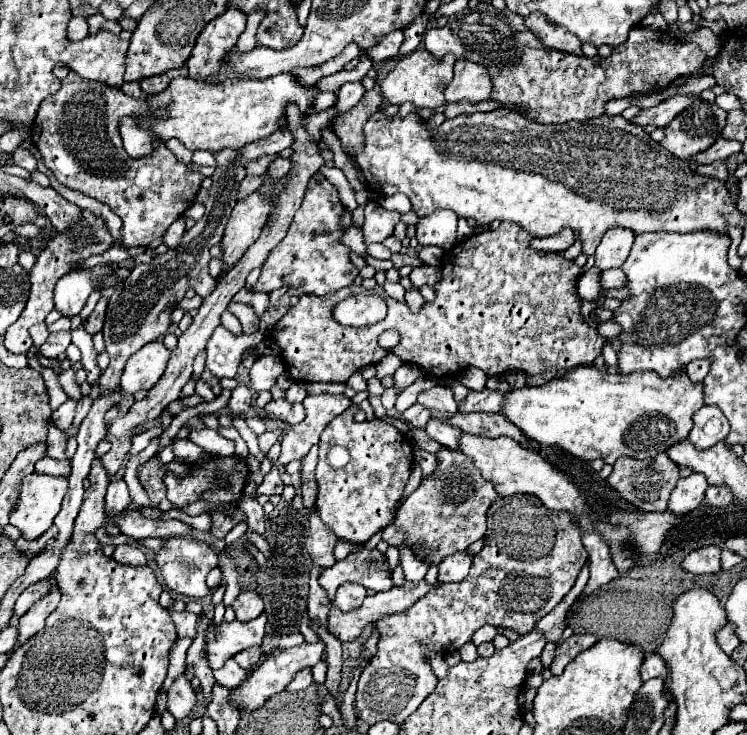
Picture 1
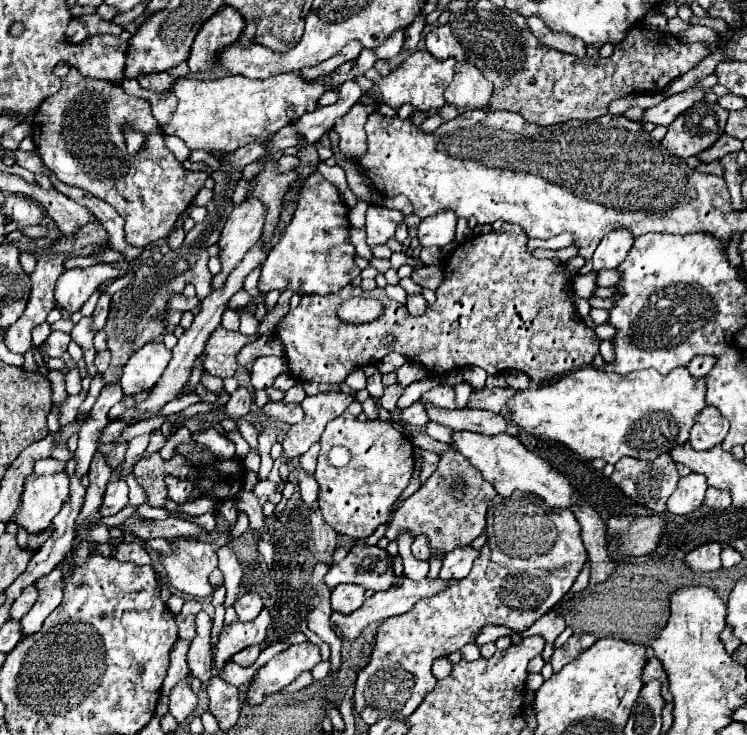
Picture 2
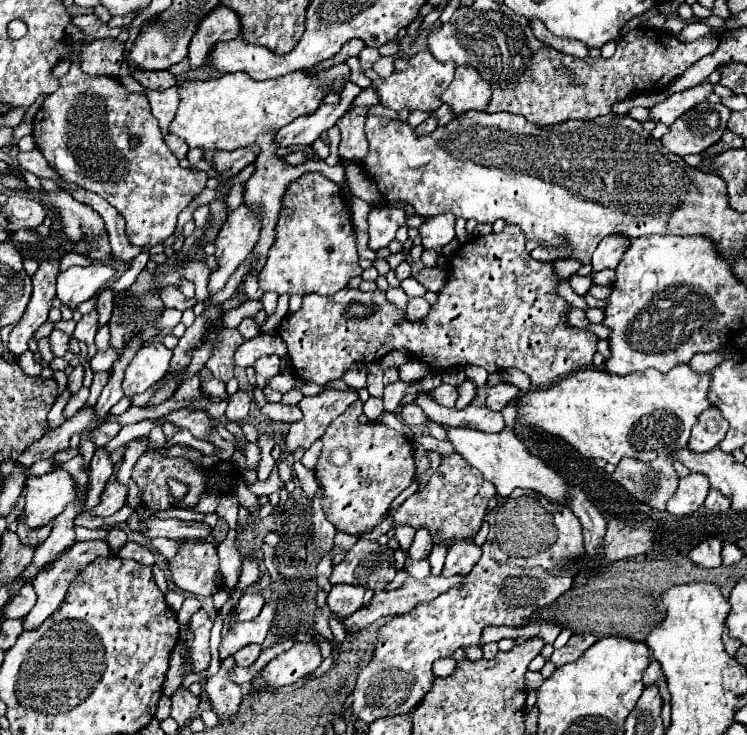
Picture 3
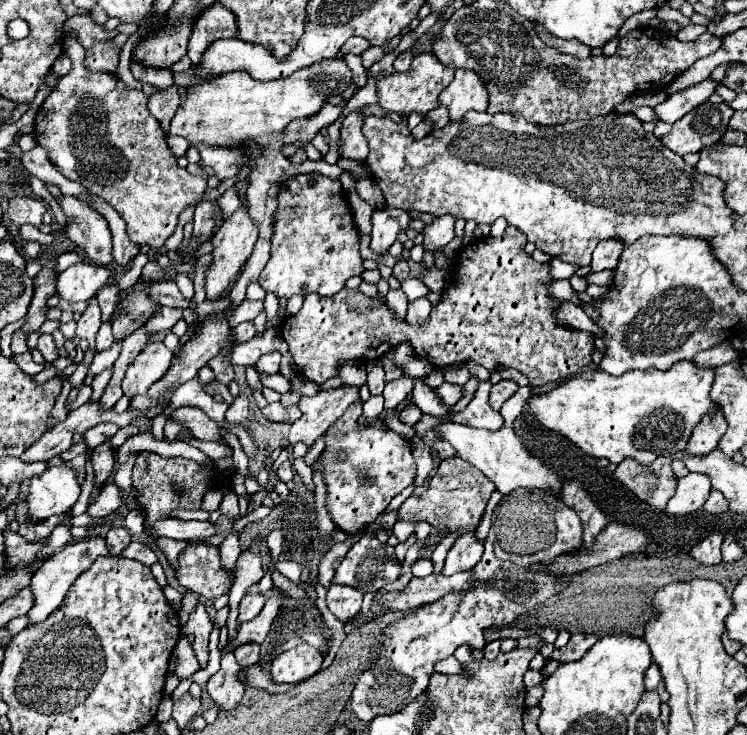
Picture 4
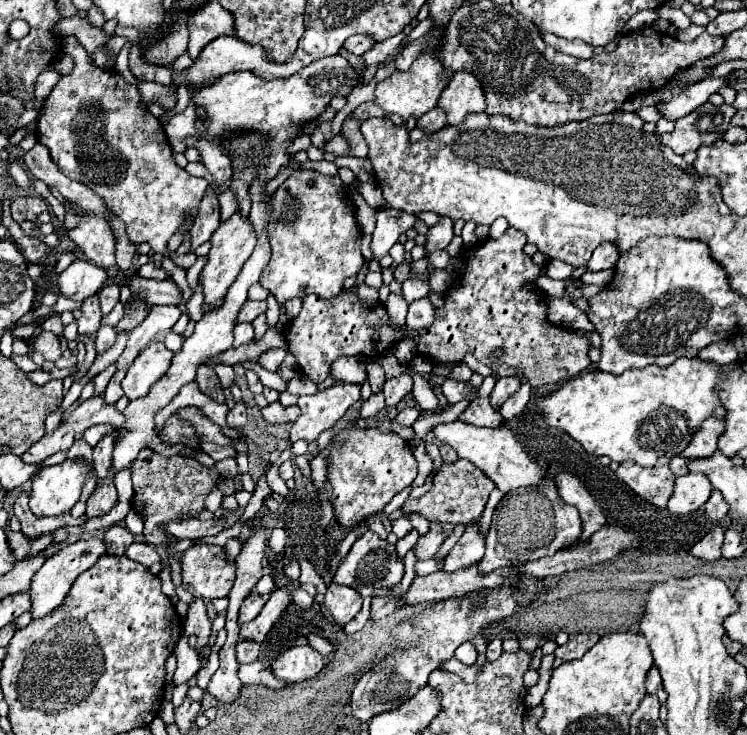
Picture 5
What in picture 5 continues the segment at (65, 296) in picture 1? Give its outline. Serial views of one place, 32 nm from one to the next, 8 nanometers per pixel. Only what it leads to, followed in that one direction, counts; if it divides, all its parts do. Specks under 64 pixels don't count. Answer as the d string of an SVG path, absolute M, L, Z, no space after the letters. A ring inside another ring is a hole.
M80 258L76 262L72 262L60 276L58 276L58 290L62 296L70 298L70 300L86 300L90 296L94 296L106 282L108 274L106 270L94 264L90 264L88 260Z

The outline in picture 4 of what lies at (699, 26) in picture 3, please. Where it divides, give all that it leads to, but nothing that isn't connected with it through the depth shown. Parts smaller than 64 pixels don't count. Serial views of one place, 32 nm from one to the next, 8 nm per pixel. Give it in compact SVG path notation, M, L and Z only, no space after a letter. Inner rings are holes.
M690 24L687 27L679 30L676 34L676 37L682 42L689 42L696 40L701 34L706 31L707 26Z

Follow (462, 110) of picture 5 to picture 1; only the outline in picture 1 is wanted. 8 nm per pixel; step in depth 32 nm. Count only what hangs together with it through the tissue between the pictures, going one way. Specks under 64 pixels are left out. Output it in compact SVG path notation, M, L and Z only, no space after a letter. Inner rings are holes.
M456 60L454 64L454 80L448 84L444 96L448 102L482 102L490 98L492 80L484 66L474 64L470 60Z

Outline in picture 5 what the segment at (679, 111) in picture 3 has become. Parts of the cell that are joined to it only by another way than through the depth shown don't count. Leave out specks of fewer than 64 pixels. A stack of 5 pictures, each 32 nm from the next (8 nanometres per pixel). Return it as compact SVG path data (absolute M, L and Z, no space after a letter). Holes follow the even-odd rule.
M708 76L704 78L700 84L692 84L688 88L684 88L678 96L674 96L672 100L668 102L662 102L658 104L658 112L662 114L662 118L666 120L678 120L686 114L690 114L694 108L698 108L700 104L704 104L708 100L710 94L718 92L718 88L726 86L726 78L714 78L714 76Z

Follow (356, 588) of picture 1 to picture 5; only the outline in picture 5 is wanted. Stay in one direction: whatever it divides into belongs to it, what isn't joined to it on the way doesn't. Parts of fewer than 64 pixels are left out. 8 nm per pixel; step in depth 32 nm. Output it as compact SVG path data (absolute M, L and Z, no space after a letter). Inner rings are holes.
M338 584L328 586L324 602L340 626L348 624L362 608L362 596L354 588L338 586Z

